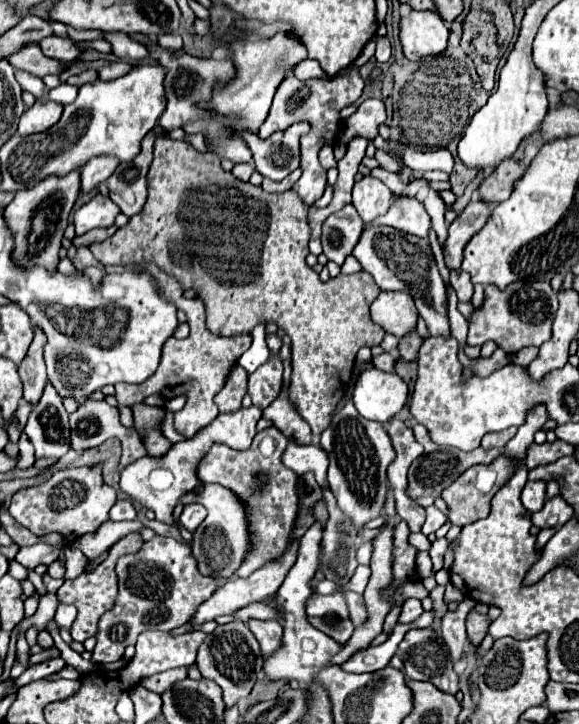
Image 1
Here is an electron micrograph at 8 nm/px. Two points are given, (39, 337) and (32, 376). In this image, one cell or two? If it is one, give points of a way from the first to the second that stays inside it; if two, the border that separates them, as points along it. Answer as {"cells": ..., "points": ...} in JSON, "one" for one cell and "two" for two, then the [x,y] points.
{"cells":"one","points":[[37,357]]}

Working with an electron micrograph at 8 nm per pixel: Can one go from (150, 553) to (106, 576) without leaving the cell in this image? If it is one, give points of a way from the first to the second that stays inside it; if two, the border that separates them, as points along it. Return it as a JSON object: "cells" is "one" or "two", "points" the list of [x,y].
{"cells":"two","points":[[95,637],[100,617],[114,606],[118,596],[118,578],[115,570],[117,560],[128,553],[139,551],[143,541]]}

